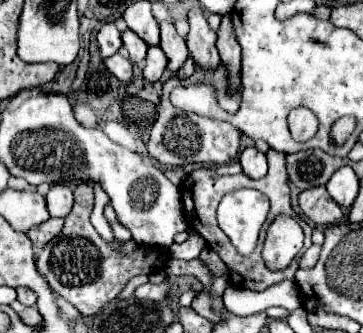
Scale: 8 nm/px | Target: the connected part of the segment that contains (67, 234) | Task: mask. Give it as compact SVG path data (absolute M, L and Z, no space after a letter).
M79 183L75 188L75 204L71 214L65 218L65 226L51 240L41 254L37 256L37 270L43 272L53 292L57 292L61 298L71 302L83 316L97 314L107 302L115 300L119 292L127 286L127 282L133 276L139 274L151 274L157 268L165 266L167 252L159 248L137 248L131 256L119 256L113 252L109 244L101 240L101 236L95 232L95 228L89 222L89 214L93 210L93 188L89 183Z

